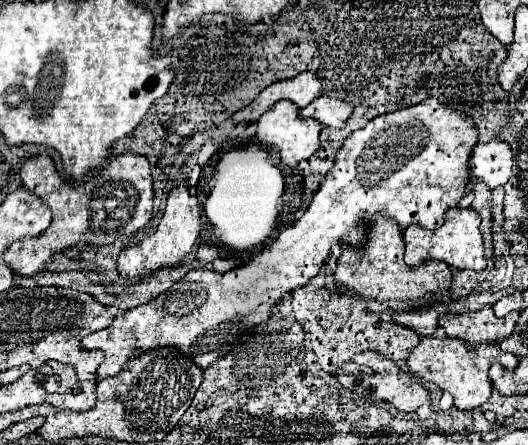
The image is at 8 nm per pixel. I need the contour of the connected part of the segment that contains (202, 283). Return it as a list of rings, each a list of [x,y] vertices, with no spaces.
[[[436,98],[370,120],[336,150],[334,164],[322,178],[306,214],[250,262],[224,274],[212,270],[188,272],[158,298],[126,310],[110,326],[84,336],[80,340],[84,350],[104,352],[96,378],[116,376],[128,360],[154,348],[172,348],[172,342],[190,342],[190,320],[210,320],[210,314],[214,320],[216,314],[218,324],[246,324],[248,320],[248,324],[252,322],[256,326],[266,322],[272,306],[284,294],[306,286],[322,270],[334,244],[364,250],[370,230],[366,214],[388,216],[402,232],[412,224],[436,230],[442,226],[444,212],[458,206],[466,194],[470,152],[476,142],[478,134],[472,118],[442,106]]]

